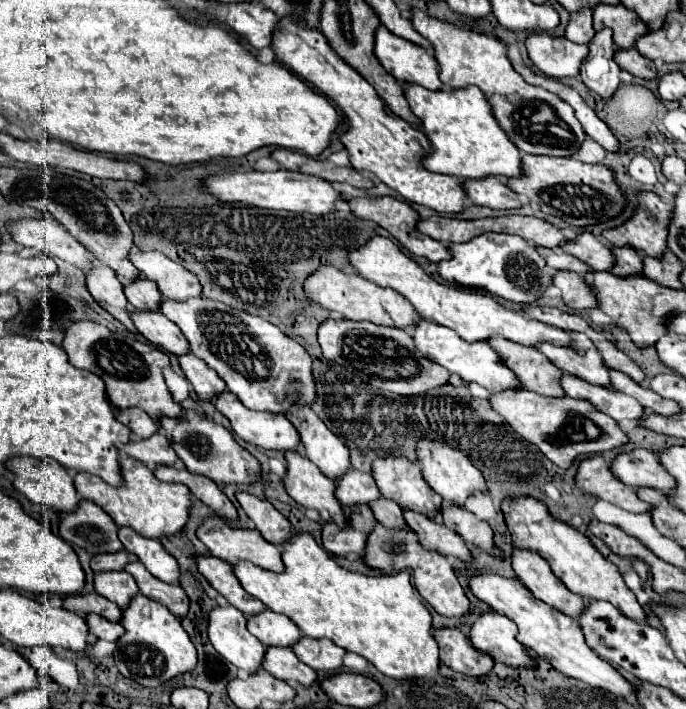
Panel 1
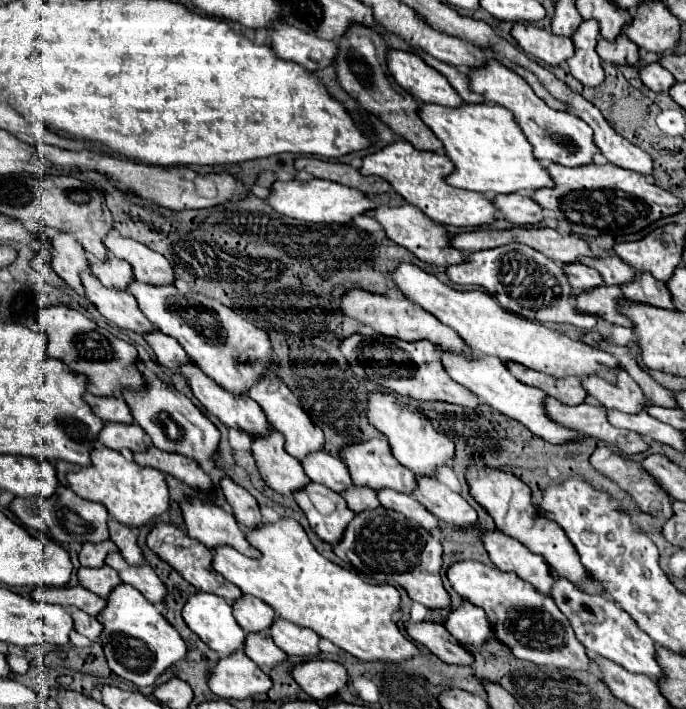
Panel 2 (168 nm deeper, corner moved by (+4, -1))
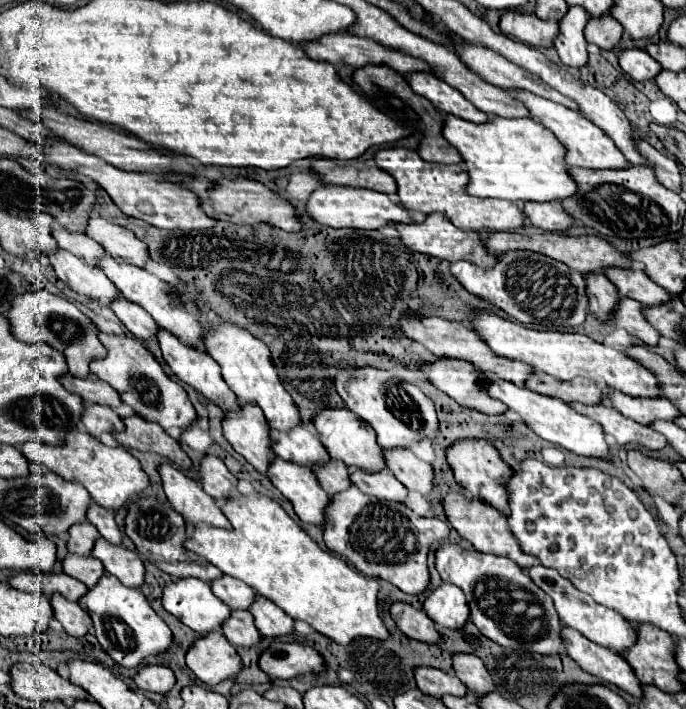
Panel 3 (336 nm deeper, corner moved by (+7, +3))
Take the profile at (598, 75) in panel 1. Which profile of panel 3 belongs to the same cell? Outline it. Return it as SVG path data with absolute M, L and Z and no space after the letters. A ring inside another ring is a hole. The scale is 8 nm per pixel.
M569 6L567 14L559 20L559 34L555 36L555 50L565 66L581 68L587 64L587 40L583 28L589 14L581 6Z

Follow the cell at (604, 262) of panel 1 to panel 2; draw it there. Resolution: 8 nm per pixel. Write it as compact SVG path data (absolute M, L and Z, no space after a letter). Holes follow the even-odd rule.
M616 254L610 256L600 256L600 258L580 258L582 264L594 268L600 272L600 276L604 278L604 284L608 286L620 286L624 282L634 280L636 272L632 266L628 266L626 262L622 262Z

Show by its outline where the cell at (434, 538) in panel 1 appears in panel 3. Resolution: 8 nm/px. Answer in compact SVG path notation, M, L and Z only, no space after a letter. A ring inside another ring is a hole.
M351 470L349 478L351 478L353 486L357 486L365 494L371 494L377 498L403 502L407 496L407 488L397 478L391 478L389 470L379 470L379 472Z

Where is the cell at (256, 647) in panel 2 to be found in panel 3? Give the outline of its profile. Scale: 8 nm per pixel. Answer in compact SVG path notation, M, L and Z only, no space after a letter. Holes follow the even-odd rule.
M231 610L229 618L221 626L221 632L233 646L253 646L261 640L247 610Z

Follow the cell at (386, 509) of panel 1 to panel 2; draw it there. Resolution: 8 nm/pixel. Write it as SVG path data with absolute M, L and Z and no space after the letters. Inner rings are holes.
M354 486L354 490L346 490L344 498L346 498L350 510L354 510L356 514L364 512L364 510L374 510L380 506L378 494L366 486Z

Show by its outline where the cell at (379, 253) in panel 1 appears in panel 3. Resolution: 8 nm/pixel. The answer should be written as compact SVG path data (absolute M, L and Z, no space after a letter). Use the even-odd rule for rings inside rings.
M471 314L473 328L483 336L483 340L495 350L495 354L527 362L539 372L555 376L559 380L573 380L577 376L605 382L609 388L619 390L635 398L663 398L661 384L651 370L633 360L629 354L615 348L607 348L583 334L565 334L549 330L533 330L515 320L499 318L497 314Z

